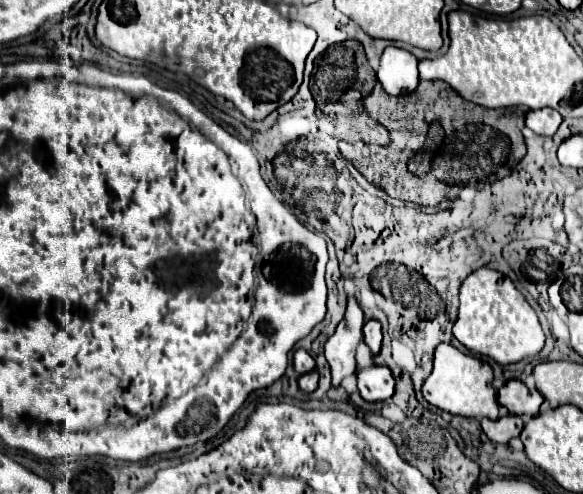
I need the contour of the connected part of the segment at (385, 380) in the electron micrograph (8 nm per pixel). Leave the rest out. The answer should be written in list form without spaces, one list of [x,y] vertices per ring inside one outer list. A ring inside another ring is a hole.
[[[384,365],[358,369],[356,379],[358,379],[358,391],[366,401],[386,401],[394,393],[394,377],[390,369]]]

